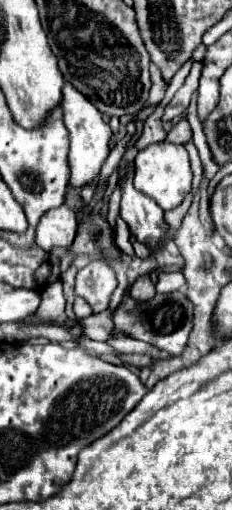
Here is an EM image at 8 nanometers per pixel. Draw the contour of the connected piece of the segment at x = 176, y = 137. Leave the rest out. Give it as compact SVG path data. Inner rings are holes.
M187 118L181 119L173 128L176 128L176 131L171 129L164 142L185 144L192 139L193 133Z

